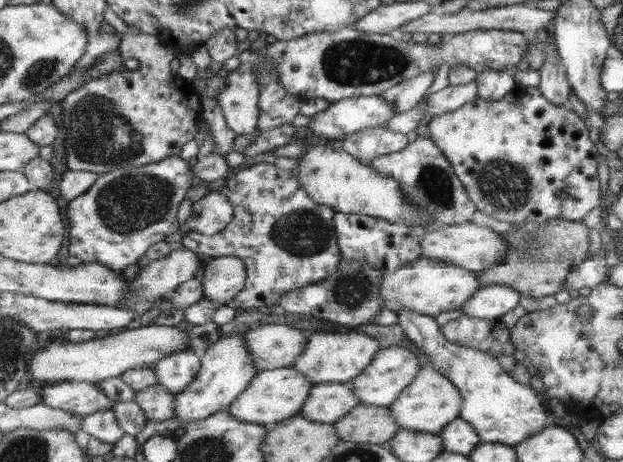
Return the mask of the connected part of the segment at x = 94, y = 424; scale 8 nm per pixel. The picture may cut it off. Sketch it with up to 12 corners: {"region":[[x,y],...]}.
{"region":[[112,409],[82,417],[82,430],[113,445],[126,434]]}

